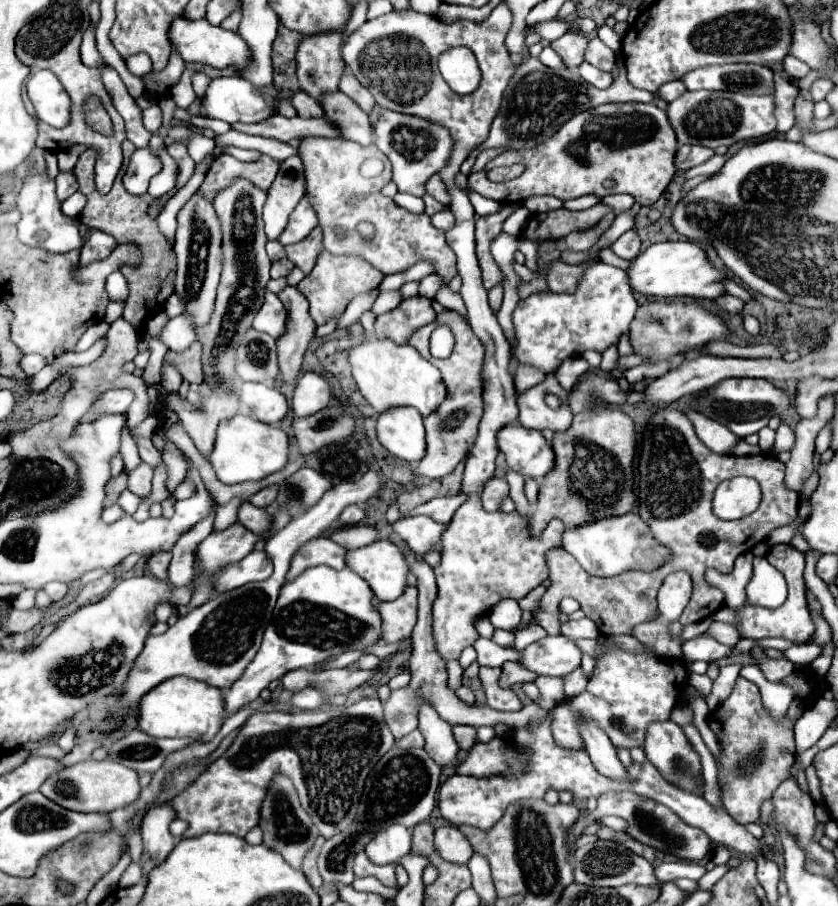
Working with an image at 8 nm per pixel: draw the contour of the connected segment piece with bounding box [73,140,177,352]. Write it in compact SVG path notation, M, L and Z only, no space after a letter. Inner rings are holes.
M125 140L123 142L123 166L115 178L115 184L111 188L109 194L101 194L97 192L95 184L93 184L93 150L87 150L79 156L79 162L77 166L73 168L77 180L79 180L79 190L87 196L87 204L83 208L83 216L81 216L81 222L89 228L97 228L101 232L107 232L111 234L119 244L123 242L135 242L141 246L141 252L143 252L143 262L137 270L129 270L125 268L125 278L129 282L129 298L127 298L127 304L125 304L125 310L123 310L123 318L137 330L139 334L139 352L145 352L147 350L147 342L141 338L141 330L143 330L143 322L147 320L147 316L153 312L153 310L159 310L165 300L173 294L173 282L175 282L175 272L177 272L177 266L175 266L175 254L173 254L173 244L171 240L167 240L161 232L159 232L159 226L157 226L157 218L149 216L147 210L155 204L159 204L161 208L165 208L167 200L161 200L157 202L157 198L145 194L145 196L133 196L125 190L123 186L123 174L125 174L125 164L129 162L131 154L133 154L135 144L131 140Z

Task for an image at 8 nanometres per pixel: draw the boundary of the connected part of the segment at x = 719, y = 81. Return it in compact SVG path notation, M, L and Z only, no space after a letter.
M723 64L691 70L681 78L687 90L729 90L741 94L771 94L773 72L757 64Z

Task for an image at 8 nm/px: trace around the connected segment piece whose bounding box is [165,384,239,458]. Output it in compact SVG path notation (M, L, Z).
M201 384L201 394L205 398L201 408L191 406L189 402L181 402L177 394L169 394L165 406L179 416L185 432L191 436L201 456L209 458L219 422L231 418L239 410L239 394L219 394L215 390L209 390L205 384Z

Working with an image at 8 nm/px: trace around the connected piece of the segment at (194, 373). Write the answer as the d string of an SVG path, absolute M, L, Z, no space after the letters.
M197 340L183 352L169 350L165 354L165 362L175 366L179 370L179 374L187 382L203 382L203 374L201 374L201 344Z

